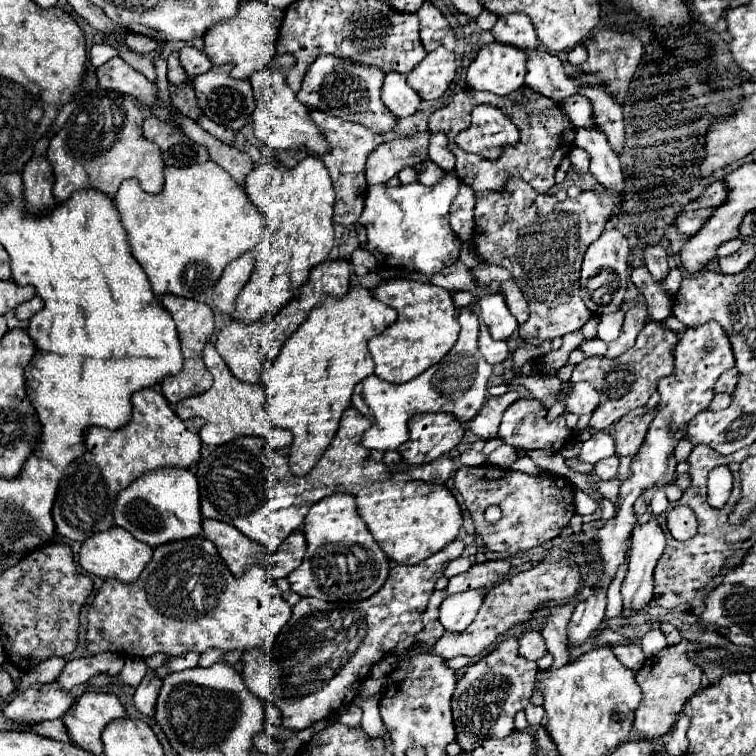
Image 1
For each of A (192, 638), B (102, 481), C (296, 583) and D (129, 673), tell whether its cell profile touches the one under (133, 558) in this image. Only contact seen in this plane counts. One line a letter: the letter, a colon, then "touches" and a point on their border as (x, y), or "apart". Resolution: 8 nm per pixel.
A: touches (139, 574)
B: touches (97, 533)
C: apart
D: apart

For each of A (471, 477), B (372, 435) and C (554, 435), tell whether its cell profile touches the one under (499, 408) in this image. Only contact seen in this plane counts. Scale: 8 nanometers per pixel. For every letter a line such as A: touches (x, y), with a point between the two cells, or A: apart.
A: apart
B: touches (478, 411)
C: touches (505, 411)

